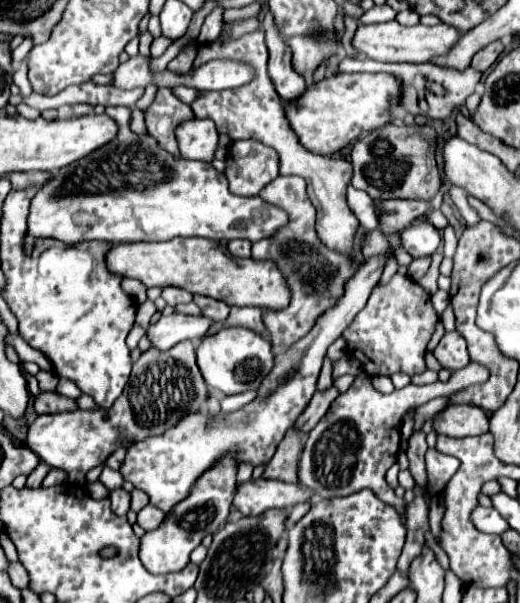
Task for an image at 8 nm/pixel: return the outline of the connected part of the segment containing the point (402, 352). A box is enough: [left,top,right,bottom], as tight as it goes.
[343,273,439,375]

